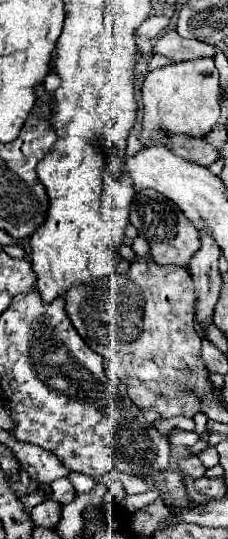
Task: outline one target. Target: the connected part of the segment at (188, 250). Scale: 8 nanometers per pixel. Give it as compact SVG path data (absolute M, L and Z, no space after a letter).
M141 190L135 194L131 212L129 212L129 222L137 228L137 234L147 240L151 248L151 258L157 264L177 264L177 266L189 266L191 256L201 248L199 240L199 230L181 214L181 210L163 194L157 194L153 190Z

